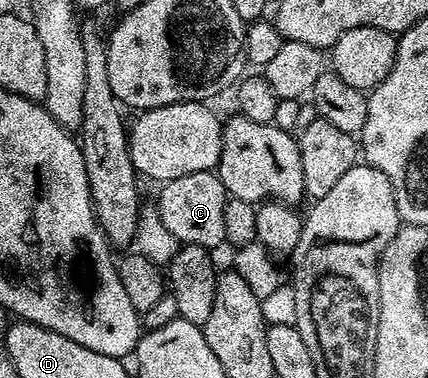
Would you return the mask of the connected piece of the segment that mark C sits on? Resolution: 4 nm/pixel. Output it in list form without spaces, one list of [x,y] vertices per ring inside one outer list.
[[[217,171],[184,174],[184,178],[165,181],[161,185],[156,207],[168,232],[177,238],[179,245],[195,244],[217,250],[226,244],[224,218],[228,193]]]

